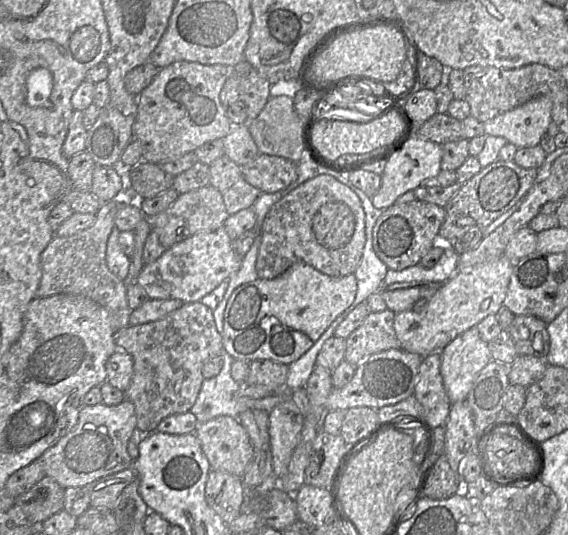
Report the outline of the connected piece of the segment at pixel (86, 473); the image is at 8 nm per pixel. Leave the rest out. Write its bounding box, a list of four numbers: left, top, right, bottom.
[38,399,136,487]

